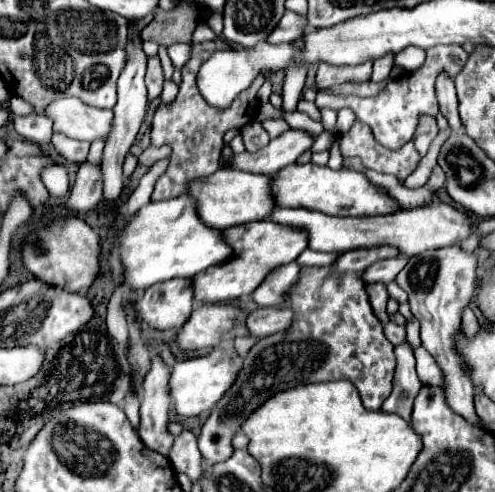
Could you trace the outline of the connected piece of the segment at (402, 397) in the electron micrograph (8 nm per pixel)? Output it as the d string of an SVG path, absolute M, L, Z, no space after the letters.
M409 344L395 346L395 354L397 354L397 370L395 370L395 380L393 380L393 392L383 402L383 412L397 414L403 420L411 422L413 400L423 384L417 378L415 356L413 356Z

